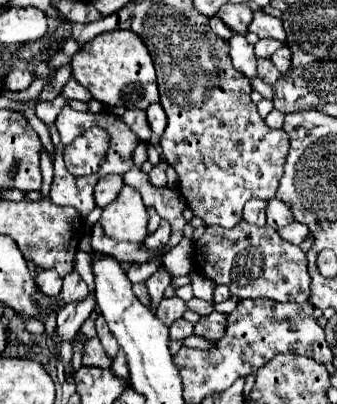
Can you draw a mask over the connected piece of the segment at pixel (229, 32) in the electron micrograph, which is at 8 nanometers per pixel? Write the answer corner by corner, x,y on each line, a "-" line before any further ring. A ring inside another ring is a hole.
210,18
210,28
212,28
220,38
224,38
224,40
236,36
236,32
234,32
230,26
226,26
220,18

